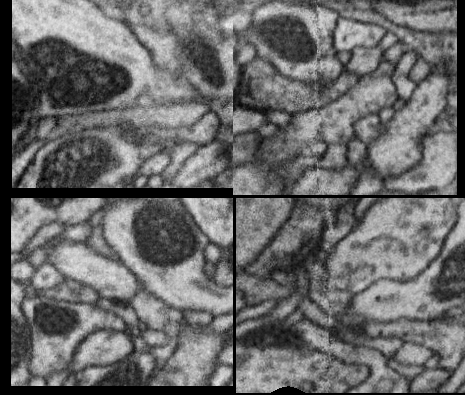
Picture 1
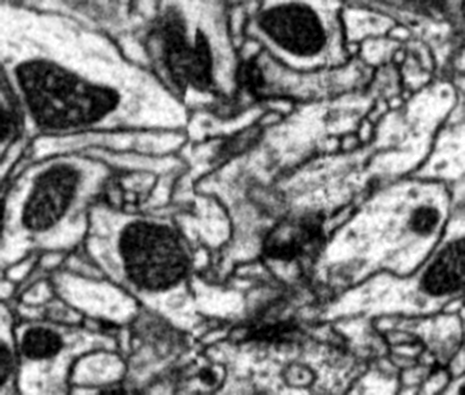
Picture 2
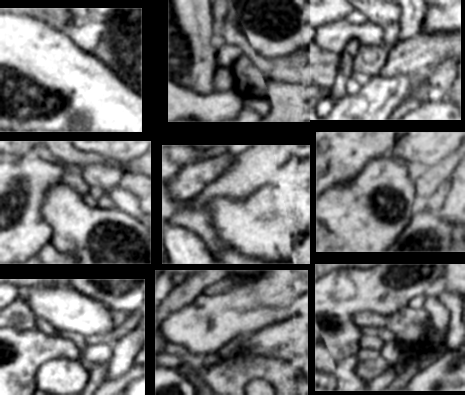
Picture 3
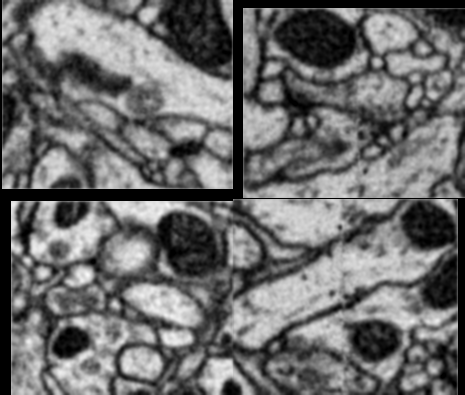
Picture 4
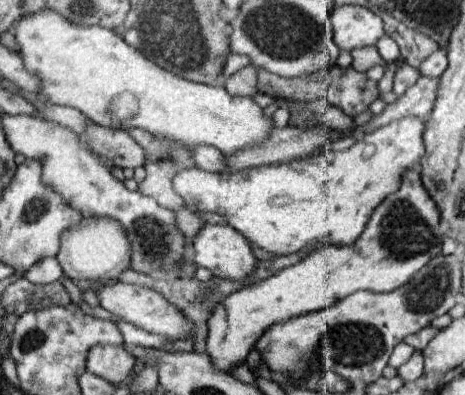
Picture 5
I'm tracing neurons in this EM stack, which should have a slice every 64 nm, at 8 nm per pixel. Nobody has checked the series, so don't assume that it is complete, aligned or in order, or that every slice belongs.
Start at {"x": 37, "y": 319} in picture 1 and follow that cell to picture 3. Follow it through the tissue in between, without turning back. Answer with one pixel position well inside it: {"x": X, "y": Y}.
{"x": 5, "y": 360}

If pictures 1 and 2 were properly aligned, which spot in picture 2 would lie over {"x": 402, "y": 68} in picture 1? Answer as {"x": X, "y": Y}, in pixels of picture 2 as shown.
{"x": 412, "y": 60}

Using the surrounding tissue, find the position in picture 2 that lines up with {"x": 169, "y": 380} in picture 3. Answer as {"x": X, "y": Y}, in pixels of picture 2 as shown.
{"x": 203, "y": 360}

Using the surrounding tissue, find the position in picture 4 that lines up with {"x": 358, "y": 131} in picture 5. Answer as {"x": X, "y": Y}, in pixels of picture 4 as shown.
{"x": 390, "y": 135}

